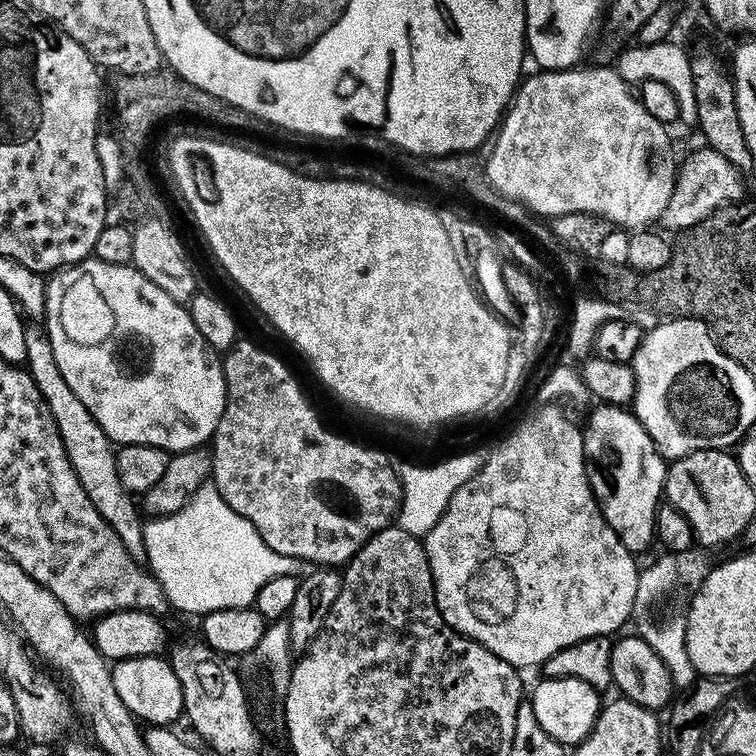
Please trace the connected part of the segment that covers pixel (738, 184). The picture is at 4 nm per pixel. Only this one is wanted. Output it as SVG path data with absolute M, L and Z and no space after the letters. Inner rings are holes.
M700 146L700 149L687 156L676 173L675 189L671 192L660 219L661 227L663 225L669 233L685 232L708 217L716 208L727 203L737 203L745 197L741 171L713 148Z

